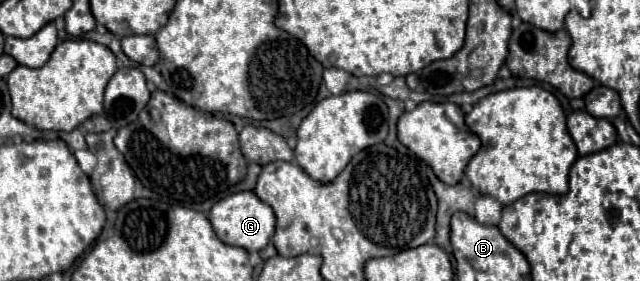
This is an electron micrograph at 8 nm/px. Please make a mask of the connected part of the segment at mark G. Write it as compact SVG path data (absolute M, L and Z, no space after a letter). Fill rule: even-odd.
M240 191L240 193L228 195L226 199L218 201L210 209L208 219L222 243L236 245L246 251L262 251L270 243L274 229L276 229L276 217L274 217L272 207L260 201L252 191Z

